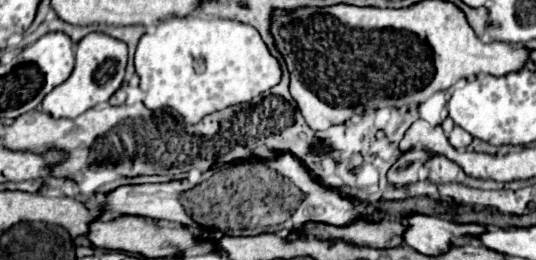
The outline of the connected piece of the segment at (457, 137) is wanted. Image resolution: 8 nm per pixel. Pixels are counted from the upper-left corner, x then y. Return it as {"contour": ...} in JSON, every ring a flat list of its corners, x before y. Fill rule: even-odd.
{"contour":[[454,126,454,130,450,132,450,144,456,148,456,150,464,150,468,144,472,142,472,136,462,130,460,126]]}

